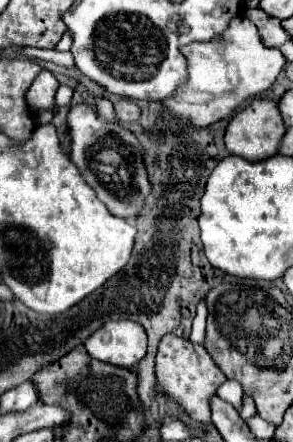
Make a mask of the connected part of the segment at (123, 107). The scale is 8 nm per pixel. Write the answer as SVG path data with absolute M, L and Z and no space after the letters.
M129 98L117 100L115 102L115 112L117 112L119 120L123 120L123 122L135 122L141 116L141 108L133 100L129 100Z

